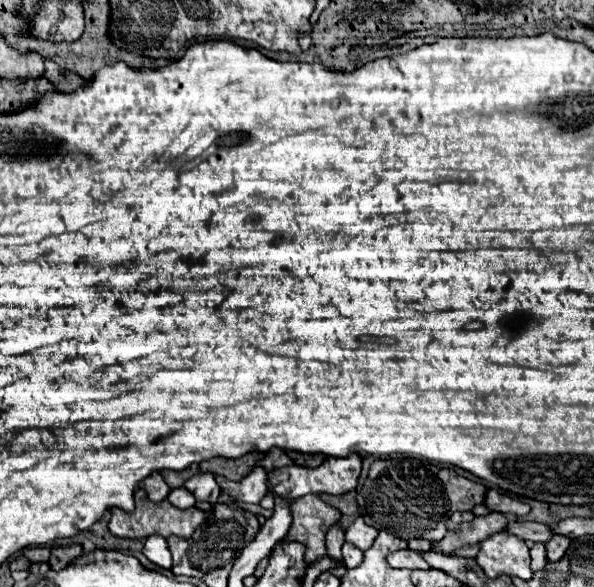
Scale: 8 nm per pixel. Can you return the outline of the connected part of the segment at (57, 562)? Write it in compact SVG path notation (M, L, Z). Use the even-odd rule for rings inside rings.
M72 544L64 547L54 547L51 549L51 556L49 559L50 568L54 571L59 571L82 554L83 549L79 544Z

